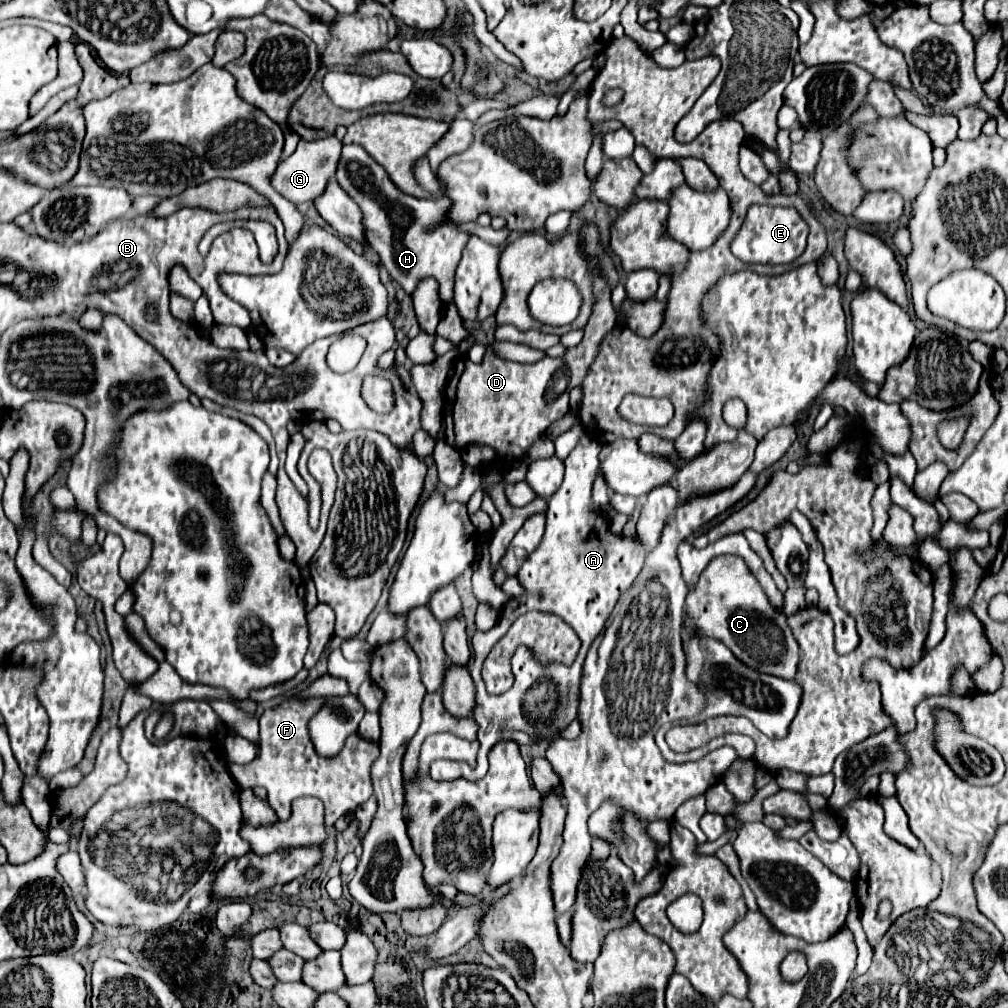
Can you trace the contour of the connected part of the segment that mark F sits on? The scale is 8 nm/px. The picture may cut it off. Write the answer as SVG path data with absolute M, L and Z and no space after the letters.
M325 697L289 699L273 707L269 713L265 711L259 719L261 755L247 765L229 763L229 773L243 789L265 787L269 793L269 803L281 821L289 819L293 799L305 795L321 799L325 805L325 827L331 829L341 815L355 811L361 803L365 803L371 797L373 787L369 767L379 755L379 747L353 733L347 737L343 749L335 757L321 757L315 751L307 723L311 721L313 713L317 713L325 703Z

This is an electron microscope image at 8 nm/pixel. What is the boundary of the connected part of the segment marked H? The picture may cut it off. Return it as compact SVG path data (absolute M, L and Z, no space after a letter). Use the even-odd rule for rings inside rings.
M343 145L335 177L337 177L337 183L341 185L341 189L347 191L351 195L351 199L355 199L355 203L359 205L361 215L363 215L361 223L365 229L365 243L379 255L381 263L385 265L385 269L393 277L393 281L399 283L411 295L423 277L435 277L439 281L439 287L441 287L439 293L441 293L443 303L453 299L453 275L455 275L457 263L461 259L461 251L463 251L469 235L457 231L453 223L441 223L445 217L445 211L449 209L449 199L443 199L443 197L437 201L417 199L417 197L411 197L411 195L397 191L397 187L393 187L393 183L385 175L385 169L379 163L375 163L373 159L369 159L365 149L359 145ZM437 223L441 223L441 225L433 233L427 233L427 229L431 225L437 225Z

